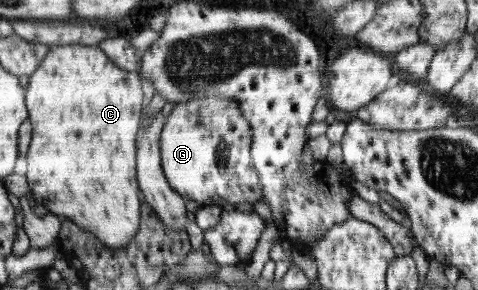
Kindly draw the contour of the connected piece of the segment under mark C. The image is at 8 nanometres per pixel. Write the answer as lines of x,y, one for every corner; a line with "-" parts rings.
60,44
50,48
45,60
28,76
28,83
26,102
32,138
25,175
36,204
60,218
78,222
78,226
92,231
106,246
124,249
141,224
136,156
144,94
138,72
122,70
97,45

